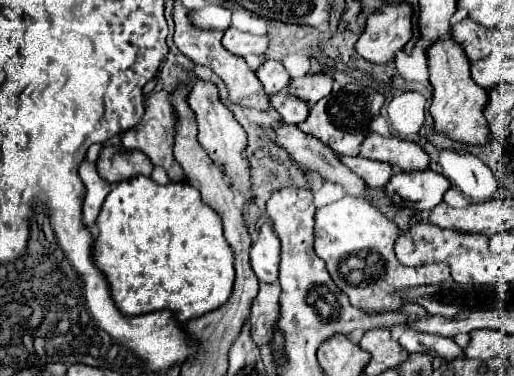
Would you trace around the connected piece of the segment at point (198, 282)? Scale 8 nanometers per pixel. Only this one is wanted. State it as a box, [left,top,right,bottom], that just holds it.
[93,176,235,324]

